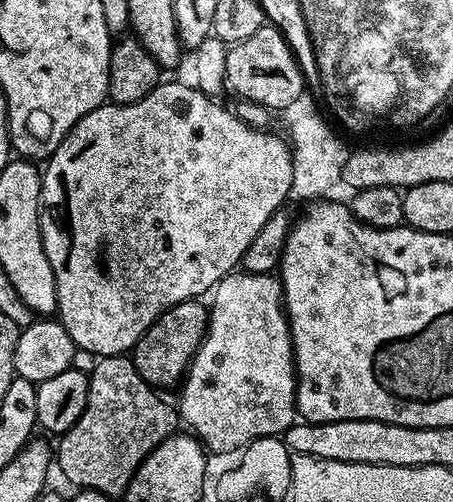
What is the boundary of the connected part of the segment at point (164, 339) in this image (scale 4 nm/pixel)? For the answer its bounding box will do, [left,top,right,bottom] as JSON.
[133,301,209,388]

